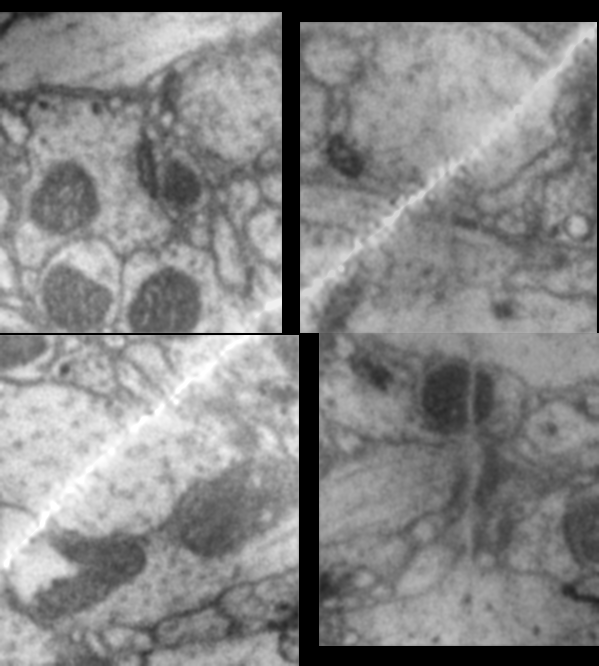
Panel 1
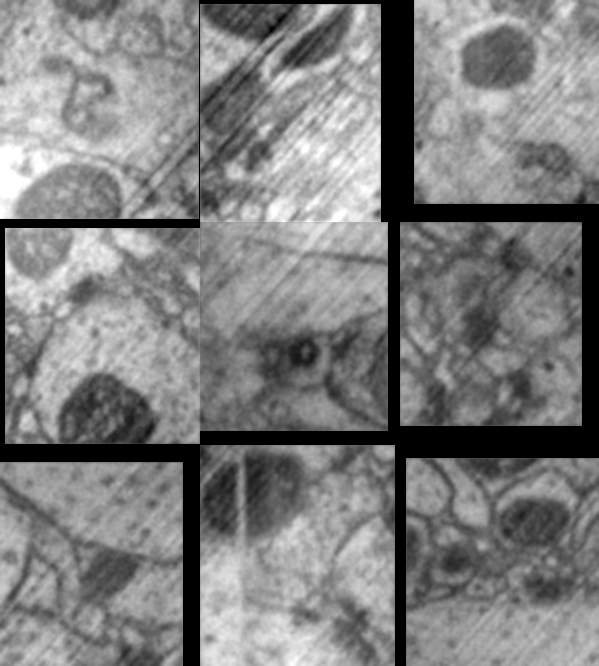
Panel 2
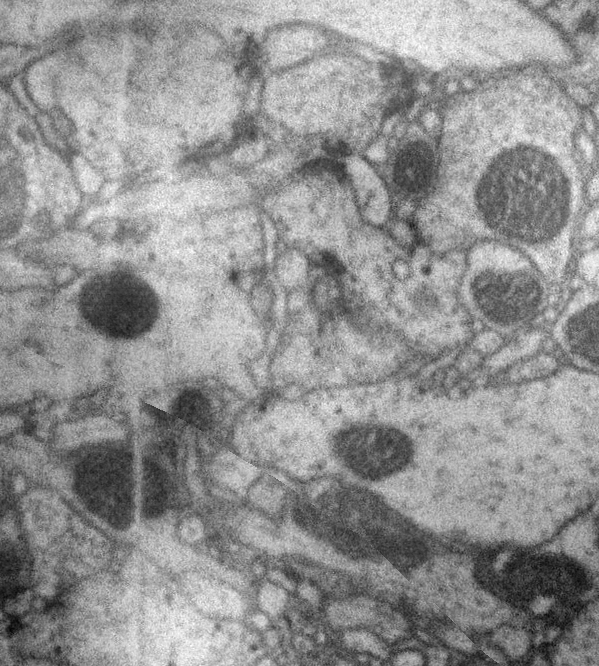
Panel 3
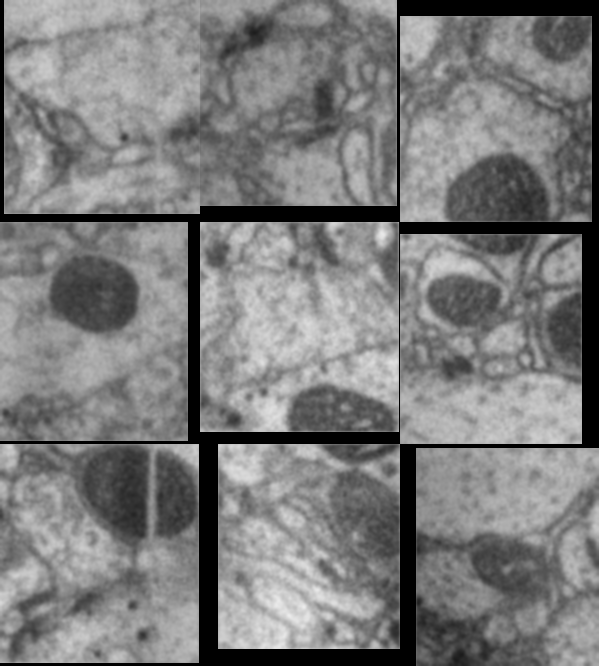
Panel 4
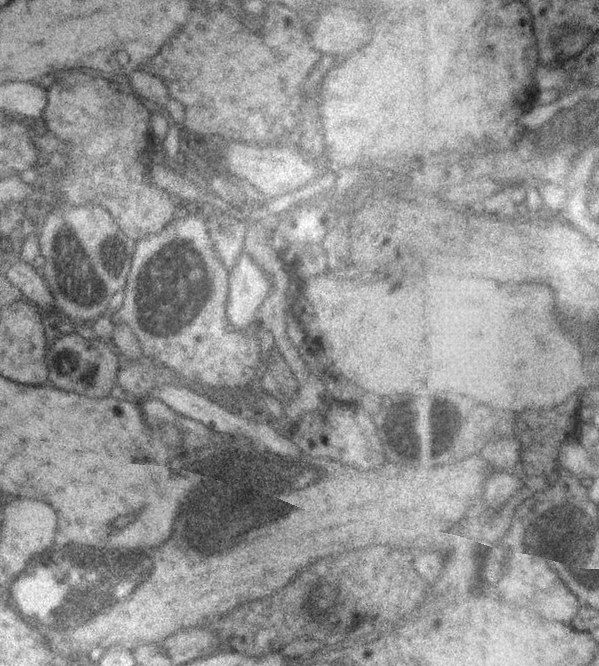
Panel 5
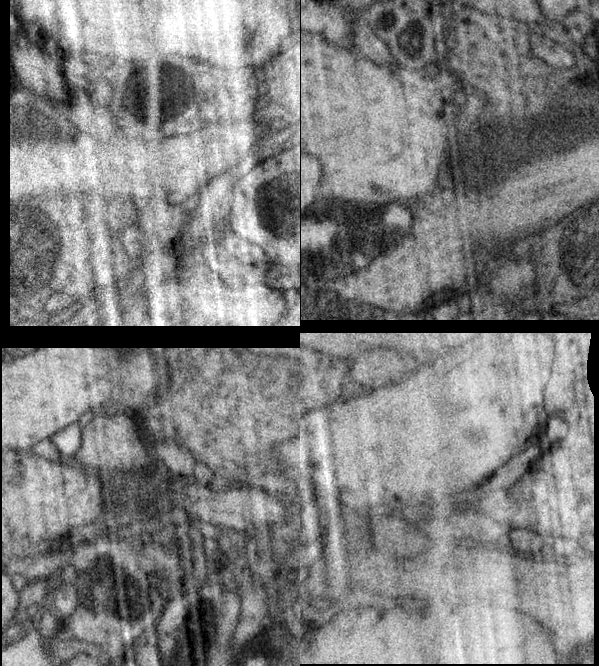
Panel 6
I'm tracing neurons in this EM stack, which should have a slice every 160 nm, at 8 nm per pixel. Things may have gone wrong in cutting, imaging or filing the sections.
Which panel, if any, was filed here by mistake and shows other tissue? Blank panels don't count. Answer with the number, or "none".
none

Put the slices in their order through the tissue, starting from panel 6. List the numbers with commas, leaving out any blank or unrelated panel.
6, 5, 1, 3, 4, 2

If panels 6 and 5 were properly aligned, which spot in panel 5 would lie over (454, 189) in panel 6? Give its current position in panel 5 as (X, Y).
(172, 539)

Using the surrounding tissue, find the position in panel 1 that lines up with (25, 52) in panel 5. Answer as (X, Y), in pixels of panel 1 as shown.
(18, 72)

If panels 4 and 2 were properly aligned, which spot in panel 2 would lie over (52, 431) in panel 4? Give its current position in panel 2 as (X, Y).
(548, 194)

